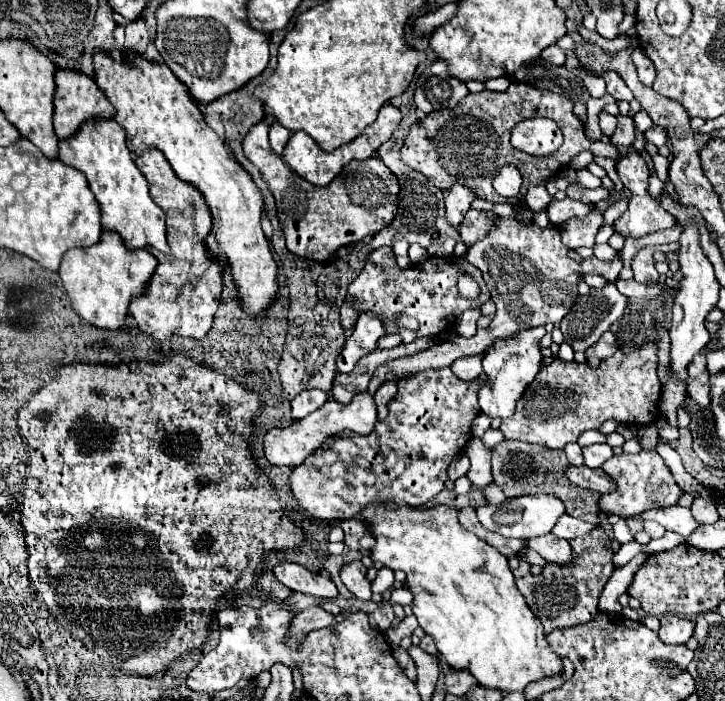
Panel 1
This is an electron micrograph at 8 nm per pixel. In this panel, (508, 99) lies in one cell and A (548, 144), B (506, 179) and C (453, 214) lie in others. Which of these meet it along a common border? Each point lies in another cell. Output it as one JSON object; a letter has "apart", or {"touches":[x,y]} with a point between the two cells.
{"A":{"touches":[544,116]},"B":{"touches":[520,176]},"C":{"touches":[464,186]}}

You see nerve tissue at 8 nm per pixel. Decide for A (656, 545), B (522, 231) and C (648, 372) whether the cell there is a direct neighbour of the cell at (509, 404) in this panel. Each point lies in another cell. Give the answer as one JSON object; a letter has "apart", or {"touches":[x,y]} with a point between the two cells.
{"A":"apart","B":{"touches":[516,333]},"C":{"touches":[521,395]}}

